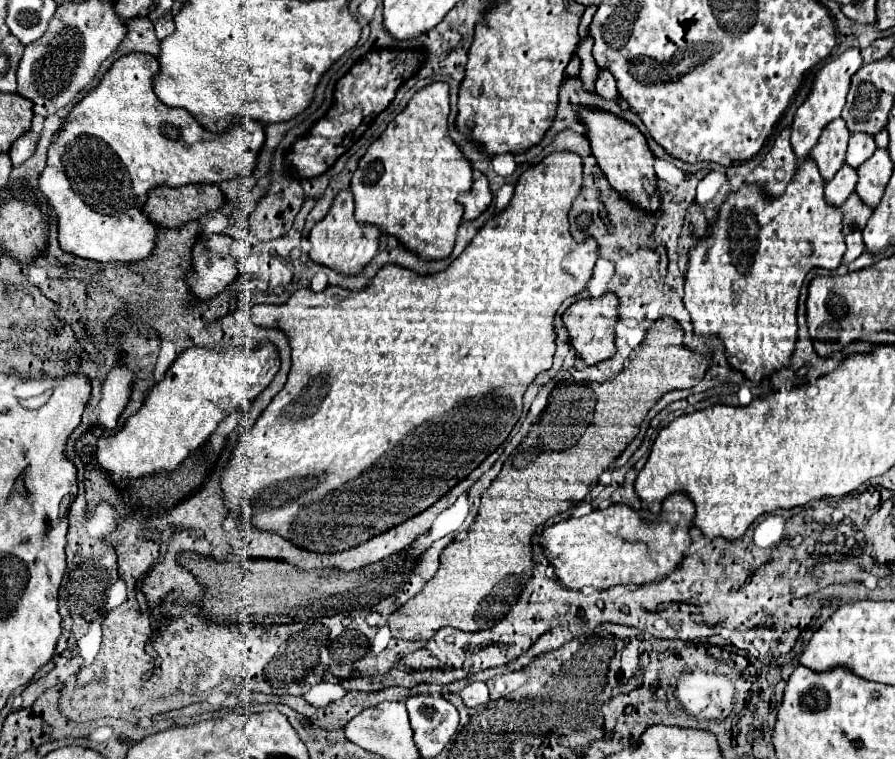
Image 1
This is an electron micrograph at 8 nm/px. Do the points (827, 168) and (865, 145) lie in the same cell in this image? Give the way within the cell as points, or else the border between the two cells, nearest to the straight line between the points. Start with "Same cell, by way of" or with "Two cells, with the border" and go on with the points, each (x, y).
Two cells, with the border (846, 163), (846, 153), (849, 138), (851, 137), (852, 133)

